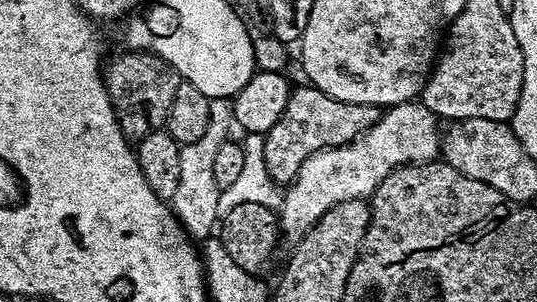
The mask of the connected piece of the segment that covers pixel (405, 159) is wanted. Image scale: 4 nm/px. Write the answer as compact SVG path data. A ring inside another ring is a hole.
M412 101L398 103L396 107L388 107L379 116L379 120L364 133L355 138L346 147L328 147L326 151L313 153L303 162L298 175L286 188L277 211L281 235L288 244L294 245L303 238L305 232L316 223L333 205L341 205L341 201L350 199L366 200L399 167L407 167L410 163L429 163L438 160L441 155L441 123L429 108L422 102Z

